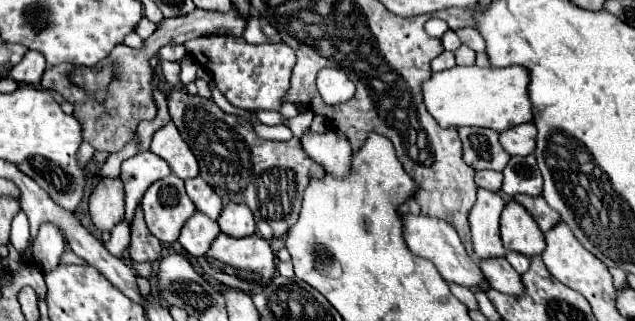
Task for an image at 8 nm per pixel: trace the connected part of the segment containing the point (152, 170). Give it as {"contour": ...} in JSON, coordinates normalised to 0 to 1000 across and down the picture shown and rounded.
{"contour":[[[222,474],[191,511],[191,561],[197,573],[197,692],[200,704],[206,704],[213,654],[231,579],[266,542],[269,530],[263,505],[257,492],[247,492],[241,474]]]}

